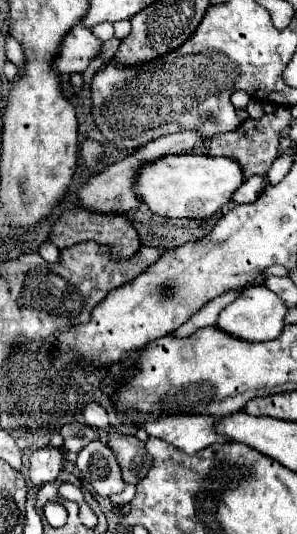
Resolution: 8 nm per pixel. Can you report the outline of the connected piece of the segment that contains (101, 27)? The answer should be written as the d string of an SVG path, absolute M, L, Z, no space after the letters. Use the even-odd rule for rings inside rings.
M102 22L102 24L98 24L98 26L92 28L92 34L96 34L98 40L106 42L106 40L110 40L114 36L114 28L112 28L110 22Z

